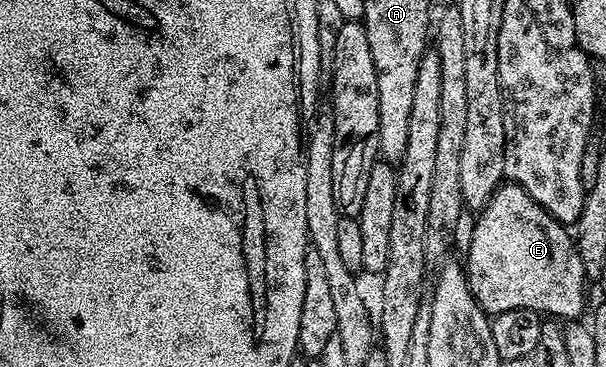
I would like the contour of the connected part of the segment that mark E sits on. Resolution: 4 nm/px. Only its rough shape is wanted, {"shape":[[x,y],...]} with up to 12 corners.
{"shape":[[521,185],[478,212],[467,280],[491,317],[587,307],[572,232]]}

